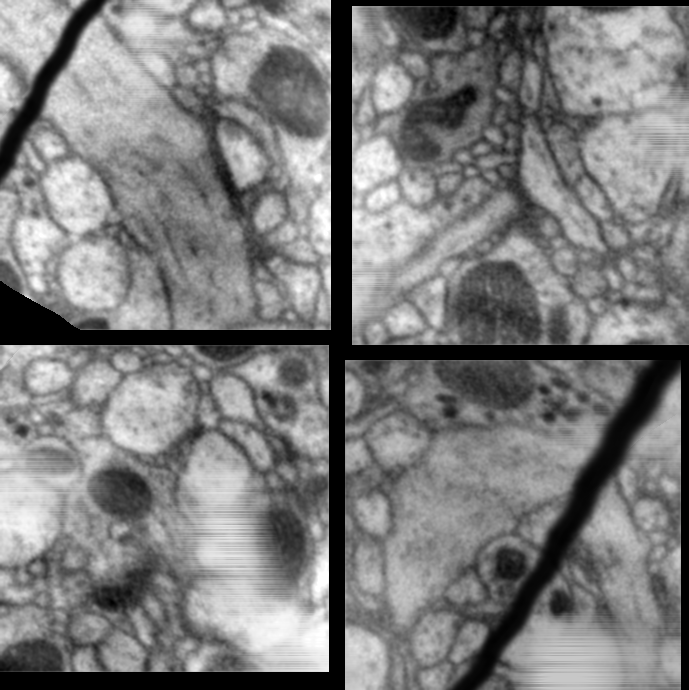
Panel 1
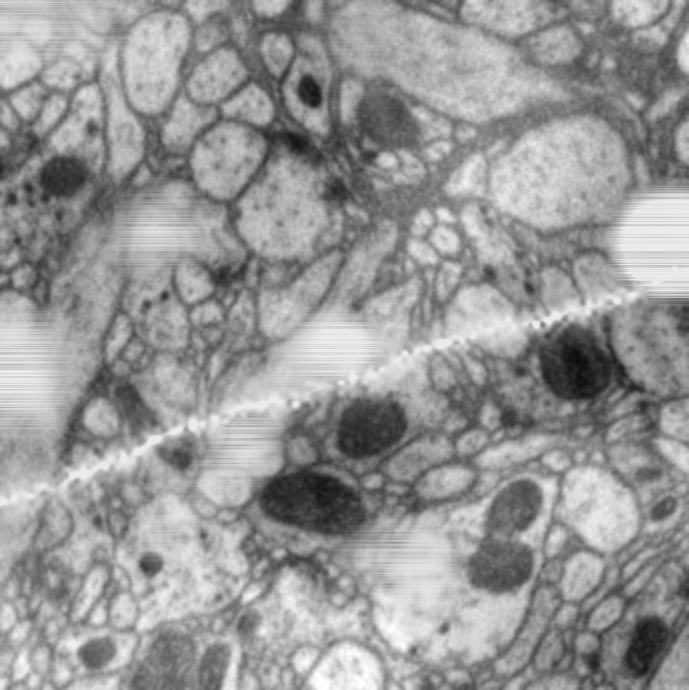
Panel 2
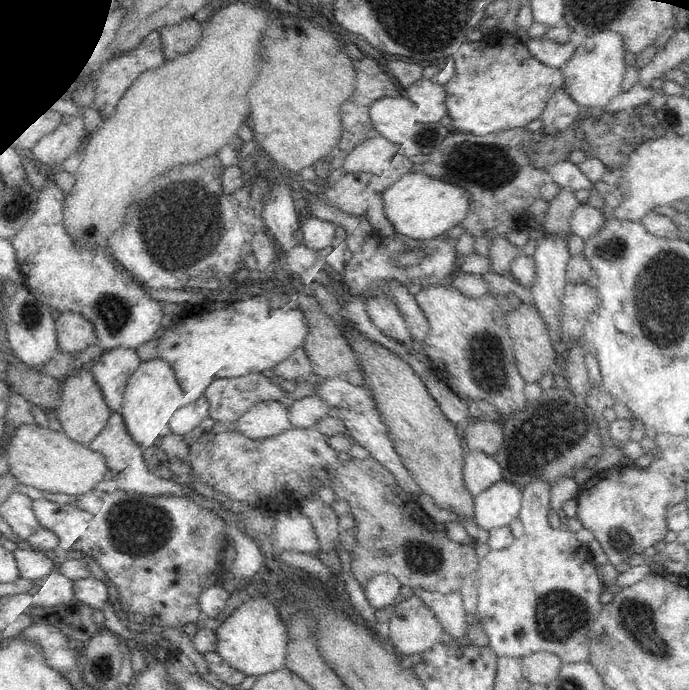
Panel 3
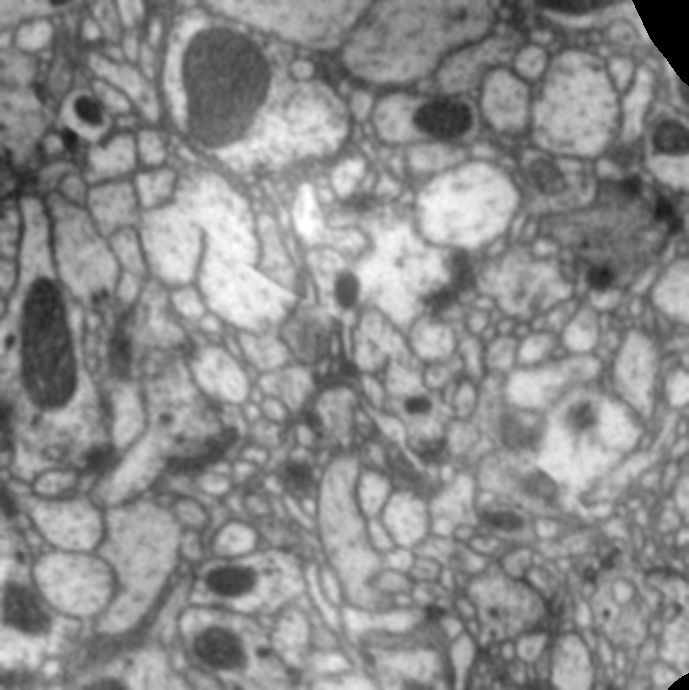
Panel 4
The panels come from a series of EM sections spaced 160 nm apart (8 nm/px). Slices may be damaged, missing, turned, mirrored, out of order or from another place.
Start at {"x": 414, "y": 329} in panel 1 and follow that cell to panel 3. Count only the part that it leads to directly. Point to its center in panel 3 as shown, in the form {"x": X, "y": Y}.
{"x": 541, "y": 668}

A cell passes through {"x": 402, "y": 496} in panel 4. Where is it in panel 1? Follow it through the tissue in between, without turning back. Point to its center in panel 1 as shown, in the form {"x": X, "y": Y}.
{"x": 376, "y": 162}

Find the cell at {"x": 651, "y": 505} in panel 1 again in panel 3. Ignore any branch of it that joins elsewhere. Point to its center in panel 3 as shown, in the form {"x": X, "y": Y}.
{"x": 319, "y": 235}

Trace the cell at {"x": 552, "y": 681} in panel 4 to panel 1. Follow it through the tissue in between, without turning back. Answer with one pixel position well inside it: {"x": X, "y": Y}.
{"x": 630, "y": 158}

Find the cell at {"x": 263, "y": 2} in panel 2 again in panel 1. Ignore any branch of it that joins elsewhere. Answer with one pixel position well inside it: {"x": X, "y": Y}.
{"x": 372, "y": 513}

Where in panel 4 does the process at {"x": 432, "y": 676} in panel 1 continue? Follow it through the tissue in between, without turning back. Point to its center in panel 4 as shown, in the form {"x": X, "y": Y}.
{"x": 124, "y": 245}

